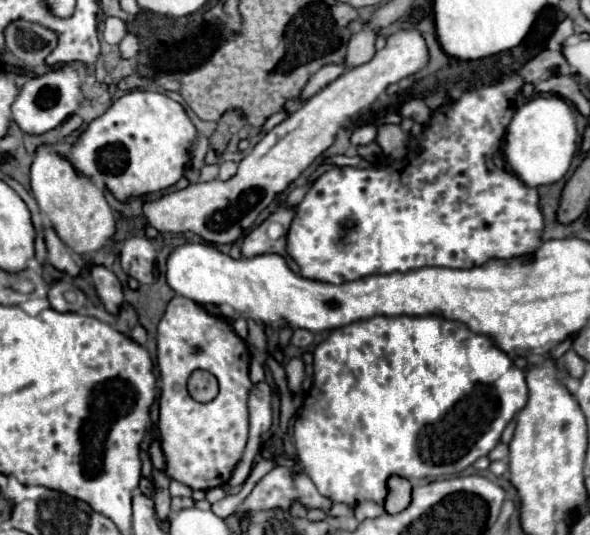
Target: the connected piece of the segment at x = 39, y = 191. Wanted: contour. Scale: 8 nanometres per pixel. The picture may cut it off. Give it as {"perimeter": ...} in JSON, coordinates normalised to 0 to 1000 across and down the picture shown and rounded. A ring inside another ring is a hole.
{"perimeter":[[[66,271],[53,305],[53,357],[66,391],[86,409],[103,450],[131,477],[171,465],[195,436],[195,406],[175,357],[147,331],[134,327],[124,305],[93,275]]]}

